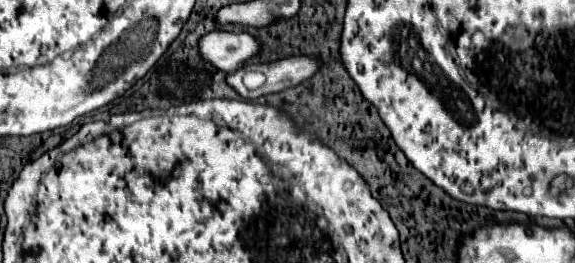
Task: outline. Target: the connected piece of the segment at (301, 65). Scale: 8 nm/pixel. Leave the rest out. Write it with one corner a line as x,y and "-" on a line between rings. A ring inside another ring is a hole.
298,55
298,57
286,57
274,63
264,63
264,65
246,65
238,69
236,73
228,75
228,85
232,85
244,99
258,99
268,93
278,93
288,87
294,87
306,79
310,79
318,71
318,59
308,57
308,55
-
246,71
260,71
266,75
266,83
258,89
248,89
242,83
242,77

